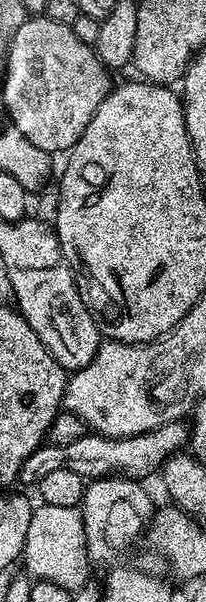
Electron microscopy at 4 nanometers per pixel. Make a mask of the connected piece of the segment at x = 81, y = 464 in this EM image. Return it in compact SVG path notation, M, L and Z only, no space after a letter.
M185 421L164 424L155 430L127 438L106 438L103 434L88 432L72 444L39 446L36 452L32 452L32 456L28 456L28 460L24 460L18 473L18 482L33 487L53 470L76 472L76 476L87 480L111 476L146 480L149 474L157 475L174 454L185 451L189 441L190 427Z

